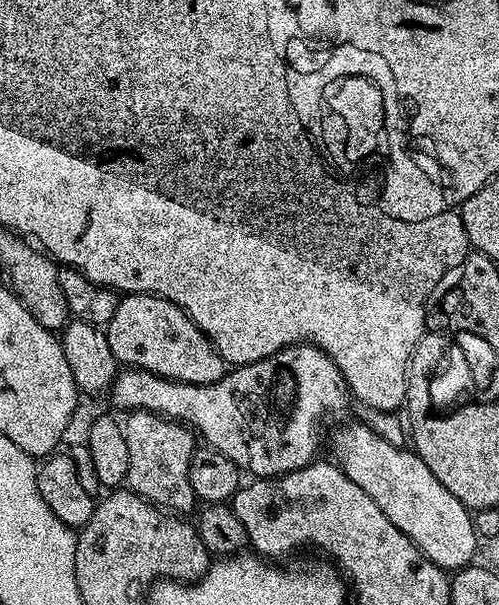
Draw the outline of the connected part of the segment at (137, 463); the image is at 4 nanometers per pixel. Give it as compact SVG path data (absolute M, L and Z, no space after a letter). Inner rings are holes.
M131 412L125 417L124 431L128 442L128 474L126 484L129 491L142 496L150 503L171 514L186 514L196 505L196 497L192 486L189 485L189 462L196 449L196 436L187 425L168 420L165 416L159 416L157 412Z

